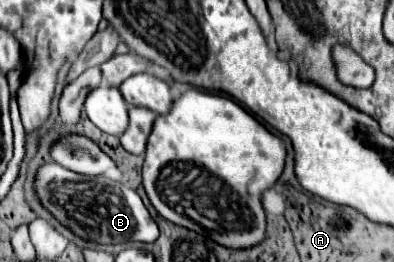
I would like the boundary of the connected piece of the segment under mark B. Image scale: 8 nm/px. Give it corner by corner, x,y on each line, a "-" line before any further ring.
44,163
36,171
34,191
42,207
52,213
60,225
68,227
76,237
98,245
118,243
154,243
158,239
158,225
144,207
140,195
126,185
106,177
76,175
56,163

